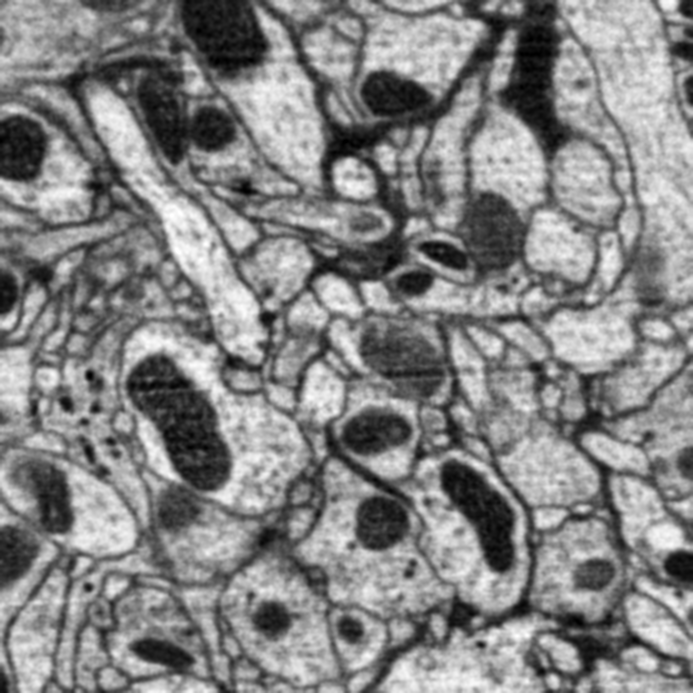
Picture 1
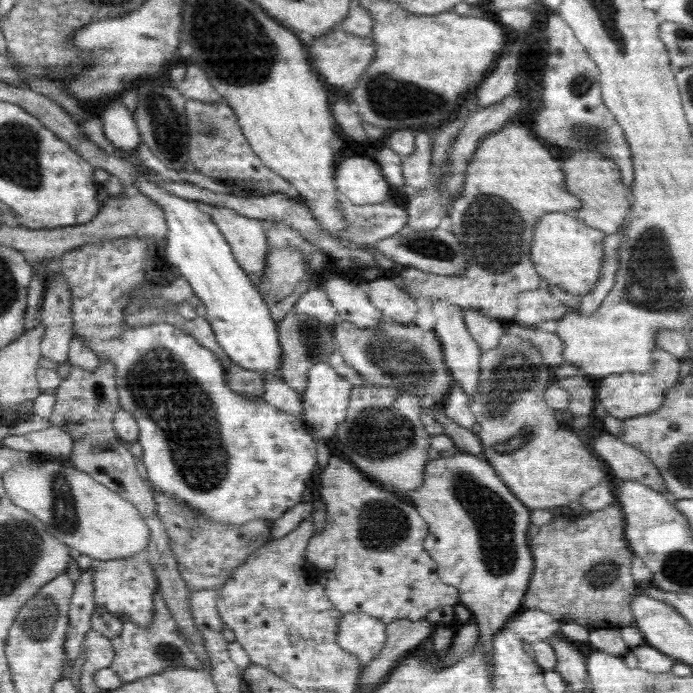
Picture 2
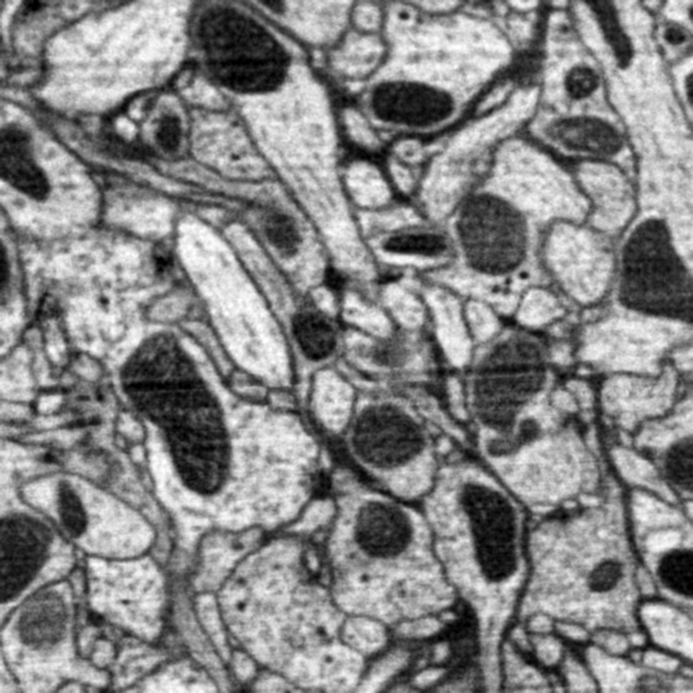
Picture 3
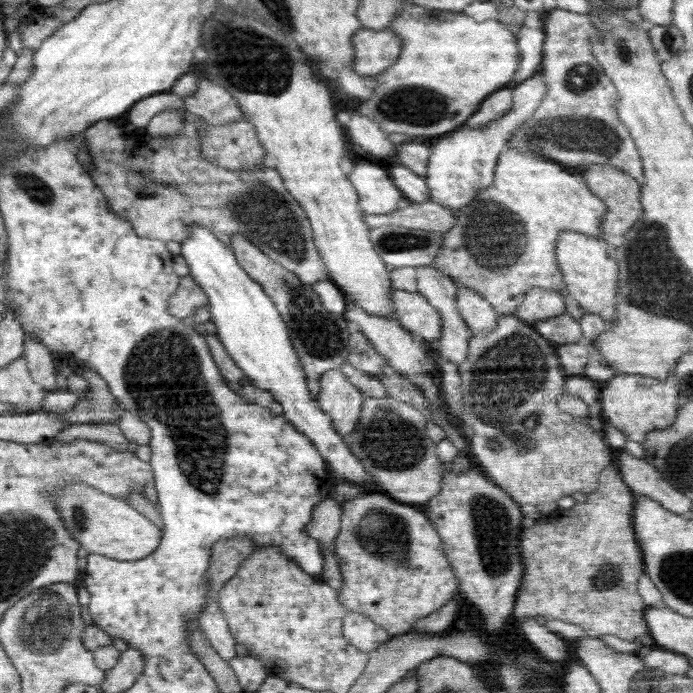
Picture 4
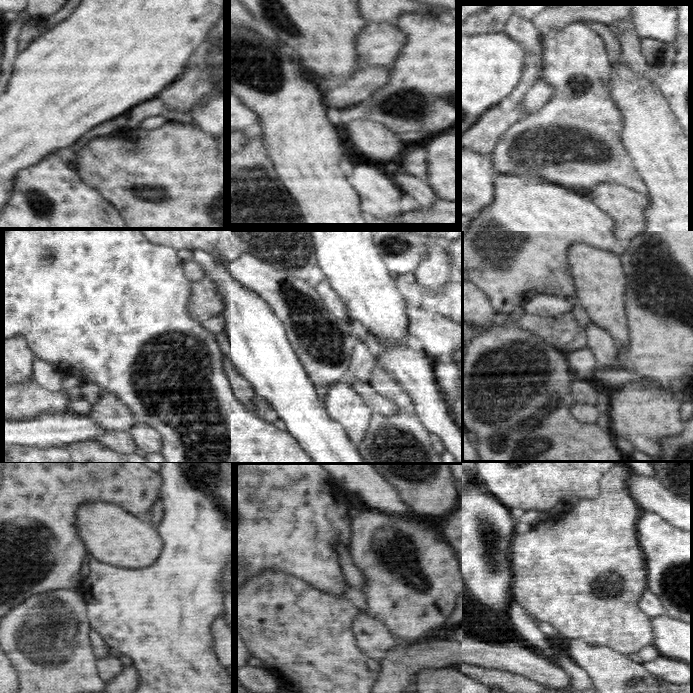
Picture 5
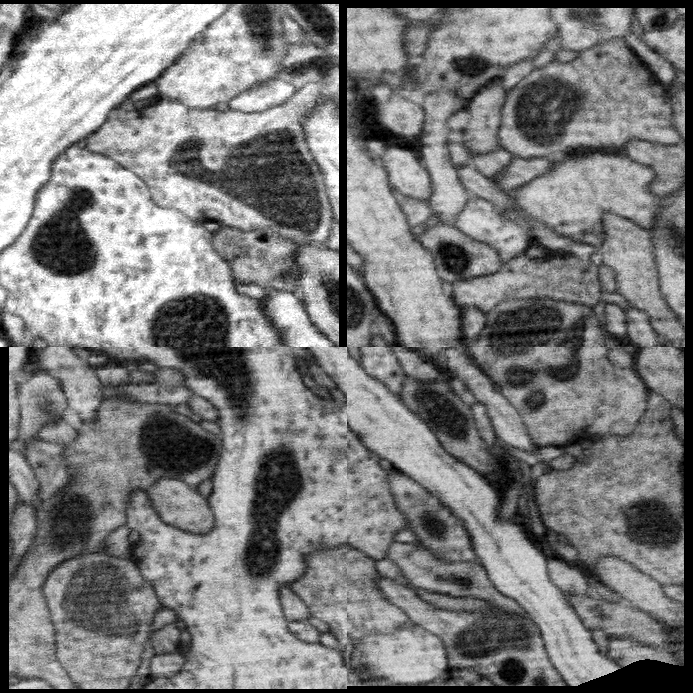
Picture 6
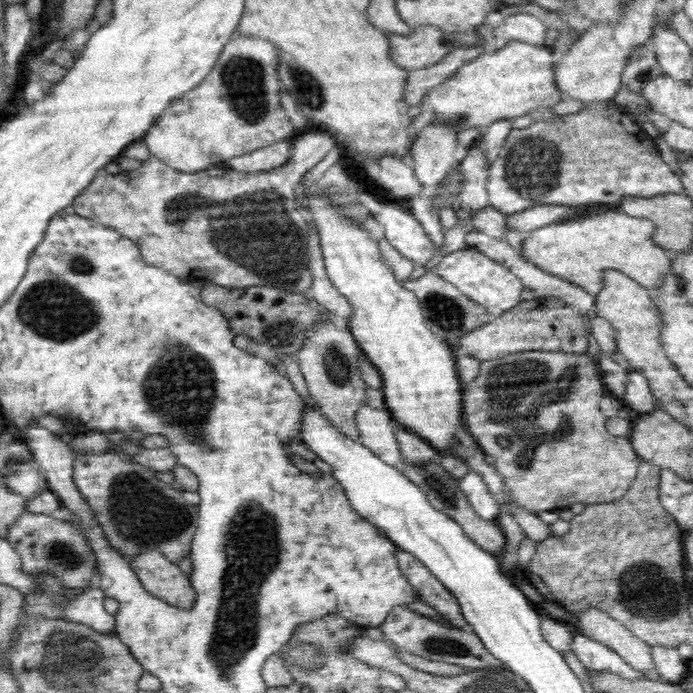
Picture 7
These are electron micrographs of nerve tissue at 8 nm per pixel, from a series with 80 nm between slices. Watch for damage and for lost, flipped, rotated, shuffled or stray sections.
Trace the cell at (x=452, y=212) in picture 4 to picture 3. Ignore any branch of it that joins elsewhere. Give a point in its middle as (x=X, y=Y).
(x=371, y=222)

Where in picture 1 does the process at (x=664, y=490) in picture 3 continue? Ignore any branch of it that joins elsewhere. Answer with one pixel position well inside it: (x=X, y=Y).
(x=618, y=456)

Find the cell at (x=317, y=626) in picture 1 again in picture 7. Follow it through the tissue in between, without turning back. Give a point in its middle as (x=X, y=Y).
(x=340, y=672)

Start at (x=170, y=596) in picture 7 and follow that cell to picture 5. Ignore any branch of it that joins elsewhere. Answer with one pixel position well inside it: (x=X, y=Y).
(x=111, y=535)

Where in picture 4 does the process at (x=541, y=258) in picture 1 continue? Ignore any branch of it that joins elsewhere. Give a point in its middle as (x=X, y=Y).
(x=589, y=265)

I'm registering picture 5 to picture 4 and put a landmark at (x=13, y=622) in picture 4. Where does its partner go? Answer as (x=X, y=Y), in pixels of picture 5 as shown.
(x=14, y=630)

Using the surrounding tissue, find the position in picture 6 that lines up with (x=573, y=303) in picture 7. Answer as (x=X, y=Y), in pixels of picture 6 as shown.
(x=584, y=252)

